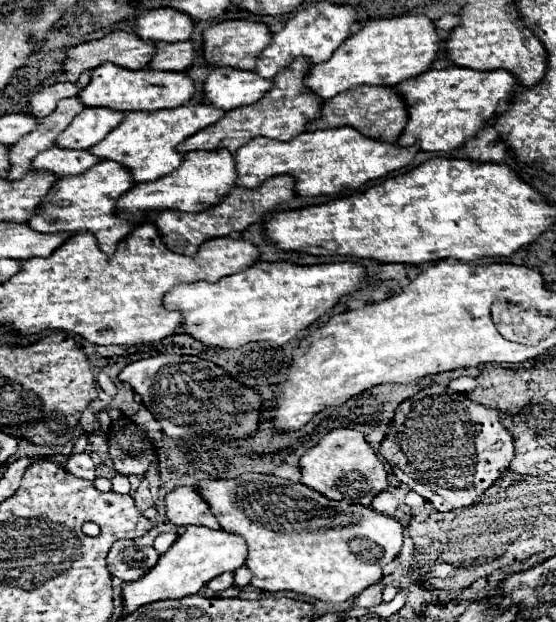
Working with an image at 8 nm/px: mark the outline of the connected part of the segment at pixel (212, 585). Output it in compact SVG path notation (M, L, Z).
M224 572L220 576L216 576L214 580L208 582L208 592L222 592L226 588L230 588L234 584L234 572Z

